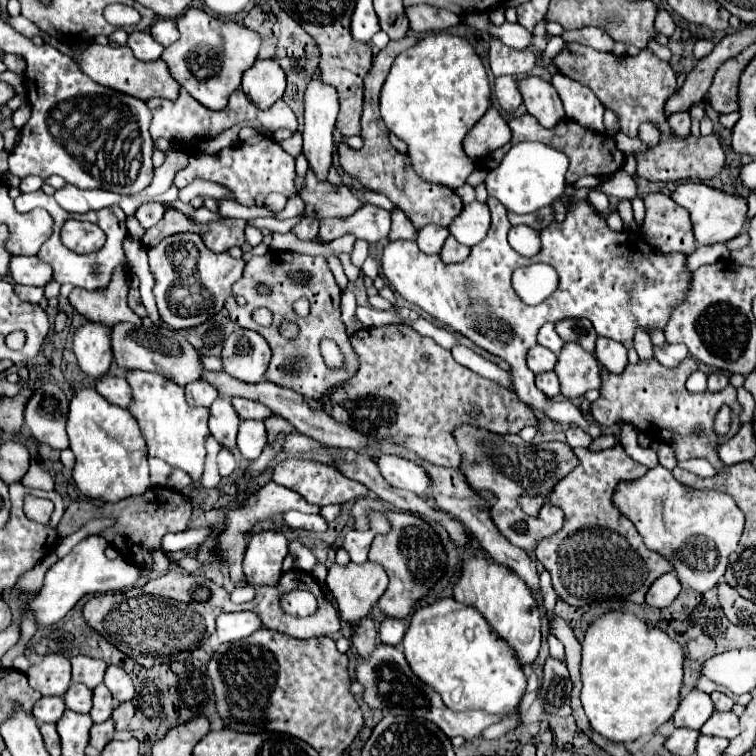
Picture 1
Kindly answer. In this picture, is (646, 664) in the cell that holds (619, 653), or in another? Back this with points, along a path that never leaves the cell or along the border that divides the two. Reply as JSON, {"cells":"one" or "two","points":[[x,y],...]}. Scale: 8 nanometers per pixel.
{"cells":"one","points":[[632,662]]}

